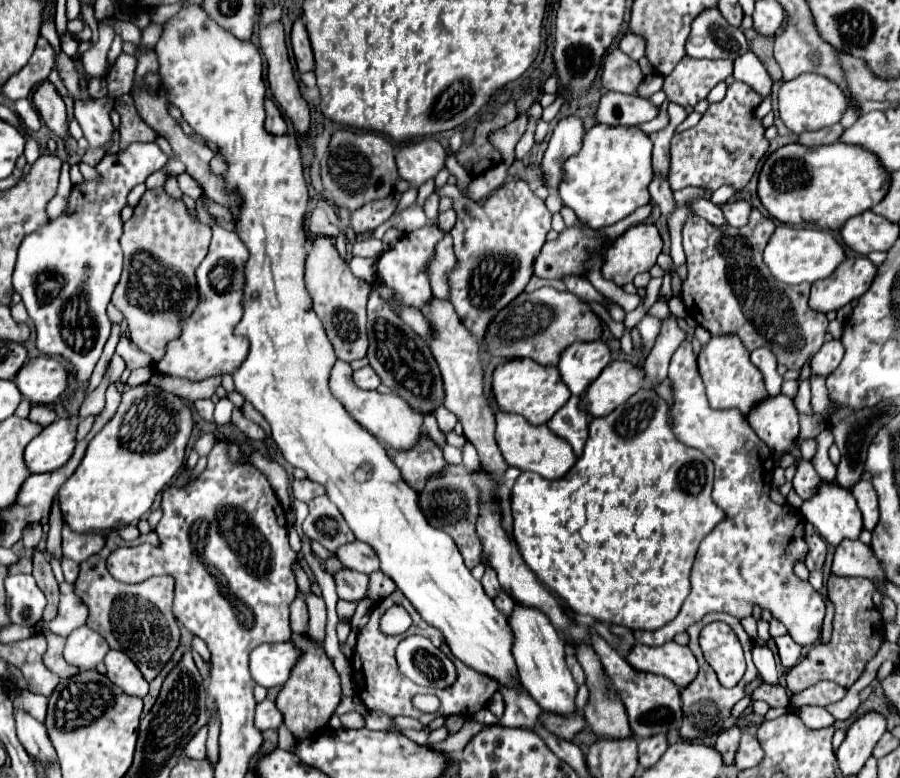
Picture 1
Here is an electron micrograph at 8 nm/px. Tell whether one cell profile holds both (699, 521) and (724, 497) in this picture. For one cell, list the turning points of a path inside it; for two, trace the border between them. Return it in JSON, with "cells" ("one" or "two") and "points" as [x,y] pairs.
{"cells":"two","points":[[690,575],[702,540],[724,520],[725,516],[724,511],[712,498],[715,472],[713,462],[701,450],[698,450]]}

